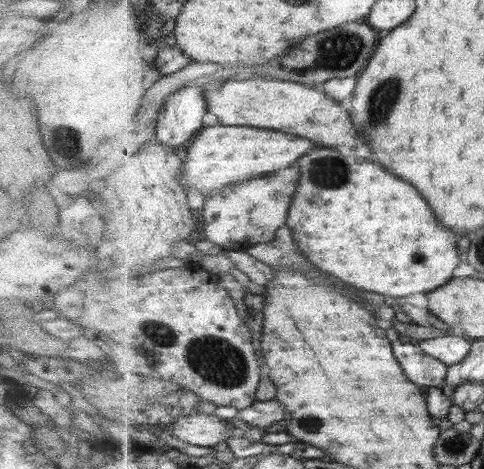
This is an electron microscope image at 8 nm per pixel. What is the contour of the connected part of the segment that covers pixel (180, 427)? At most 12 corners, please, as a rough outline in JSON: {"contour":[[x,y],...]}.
{"contour":[[209,414],[177,418],[170,436],[212,448],[237,435]]}

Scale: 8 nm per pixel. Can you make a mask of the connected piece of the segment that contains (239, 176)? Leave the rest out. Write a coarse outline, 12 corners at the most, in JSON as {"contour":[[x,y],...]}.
{"contour":[[209,126],[179,172],[204,198],[293,167],[317,144],[251,126]]}

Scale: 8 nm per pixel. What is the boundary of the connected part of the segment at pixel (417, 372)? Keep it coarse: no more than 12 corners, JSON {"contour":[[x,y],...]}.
{"contour":[[392,342],[411,382],[441,387],[448,364],[425,353],[418,342]]}

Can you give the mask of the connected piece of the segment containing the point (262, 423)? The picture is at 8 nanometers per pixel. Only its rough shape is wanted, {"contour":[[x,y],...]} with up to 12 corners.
{"contour":[[276,398],[241,410],[249,428],[282,428],[288,413]]}

